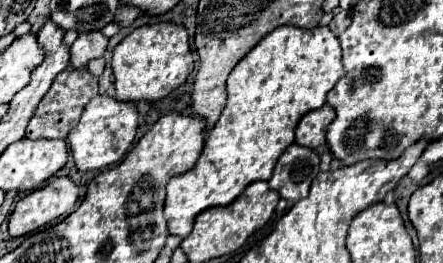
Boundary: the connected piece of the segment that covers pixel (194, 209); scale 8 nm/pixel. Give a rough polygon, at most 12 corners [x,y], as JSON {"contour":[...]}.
{"contour":[[329,27],[273,29],[233,67],[169,233],[269,181],[345,67]]}

